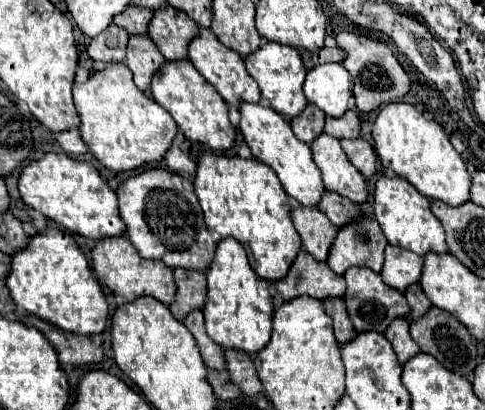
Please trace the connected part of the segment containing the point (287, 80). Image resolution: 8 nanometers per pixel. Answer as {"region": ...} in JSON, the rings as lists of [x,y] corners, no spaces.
{"region":[[[263,42],[263,46],[259,50],[255,50],[253,54],[249,54],[245,58],[247,64],[247,72],[257,80],[261,94],[269,100],[271,108],[283,116],[287,116],[287,120],[297,118],[305,106],[309,104],[305,94],[303,94],[303,80],[305,80],[305,66],[301,62],[301,56],[295,48],[289,46],[281,46],[277,42]]]}

